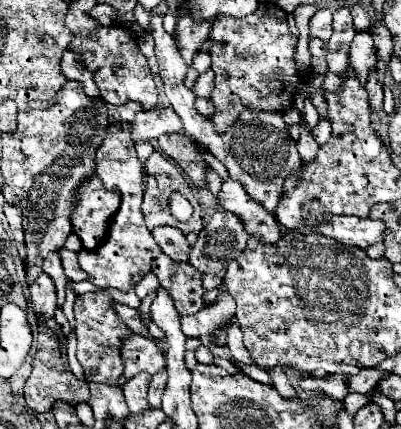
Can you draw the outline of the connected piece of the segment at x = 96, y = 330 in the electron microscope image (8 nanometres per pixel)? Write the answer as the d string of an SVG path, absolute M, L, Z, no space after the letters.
M103 291L79 295L75 301L75 321L77 321L75 335L77 335L77 359L85 371L85 379L115 385L119 375L123 373L119 345L121 339L131 335L131 329L117 317L111 303L113 299Z

